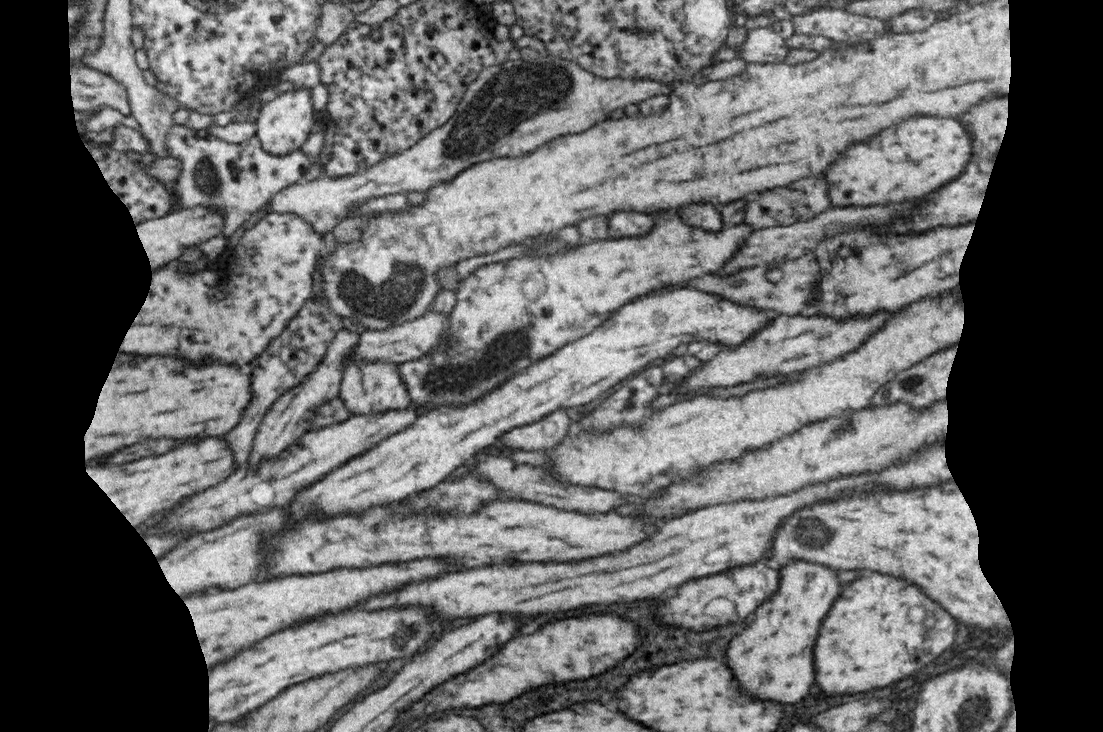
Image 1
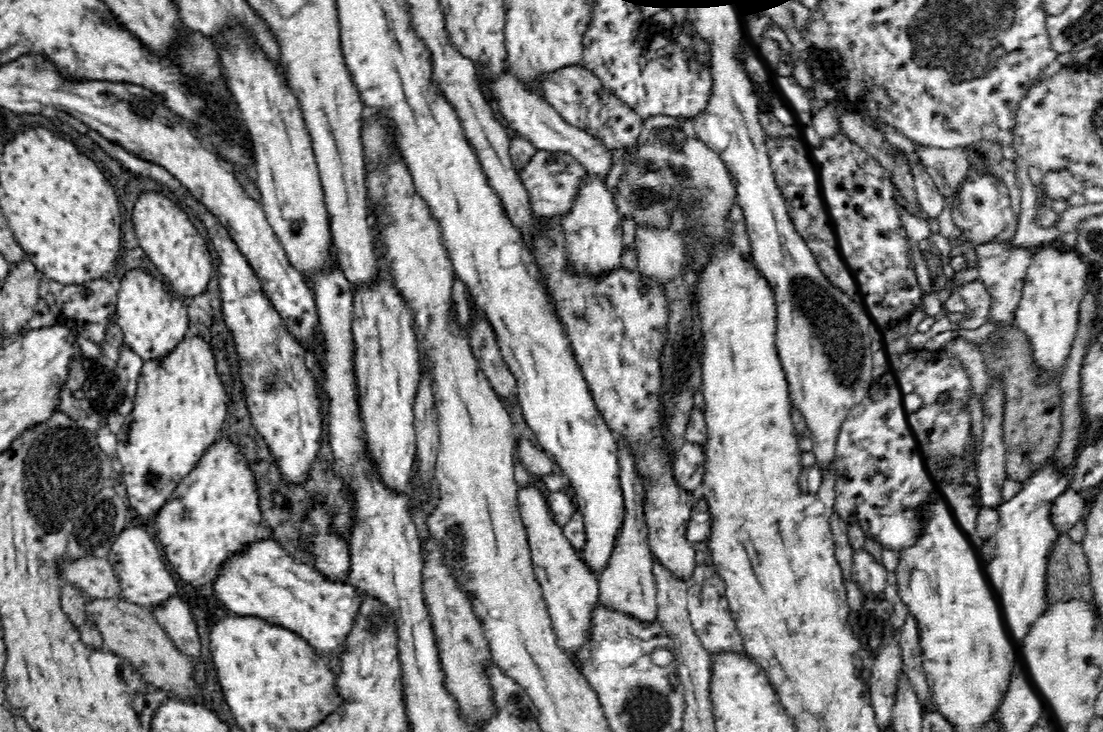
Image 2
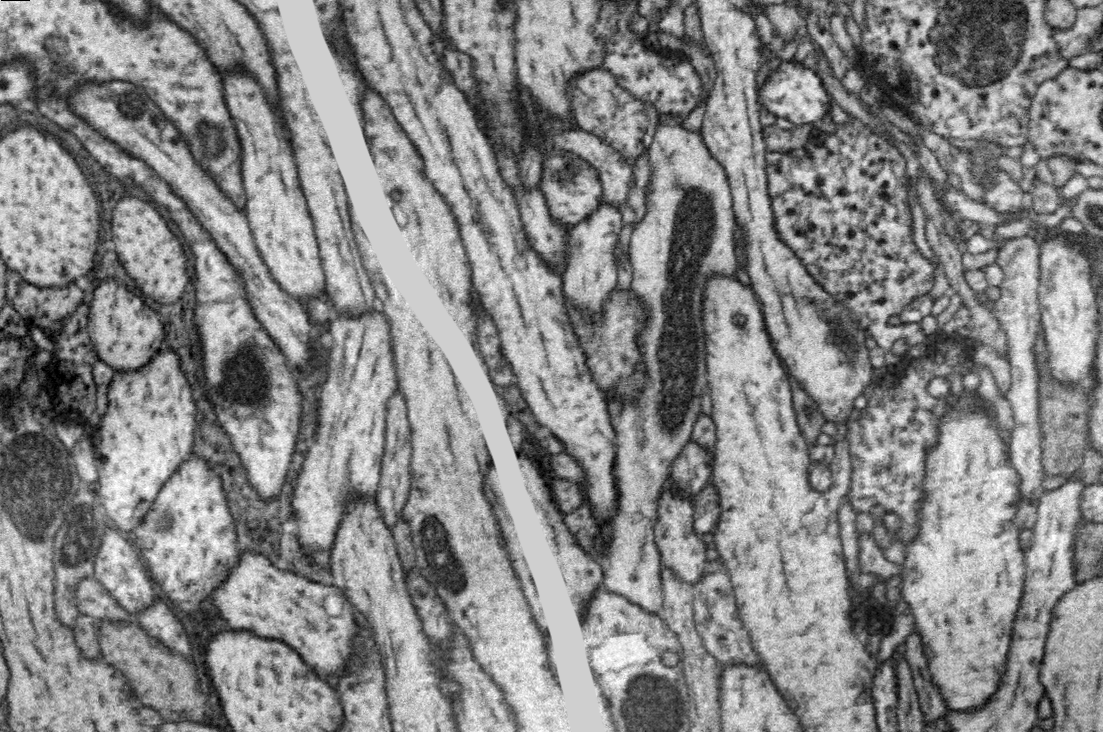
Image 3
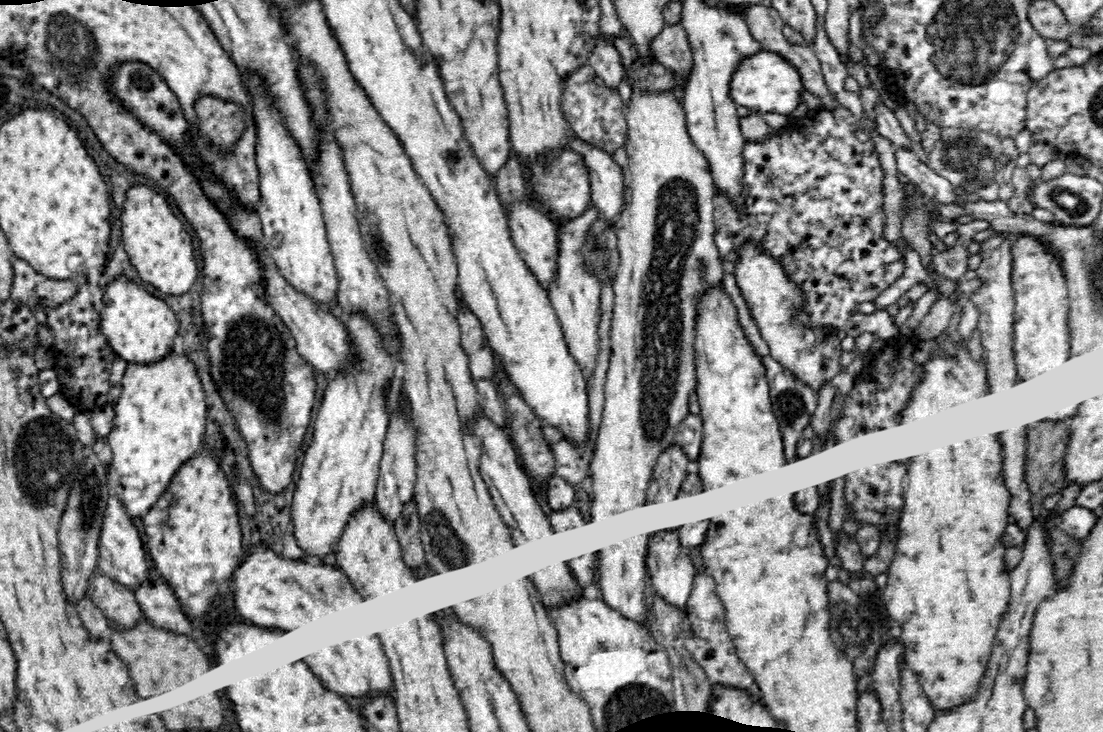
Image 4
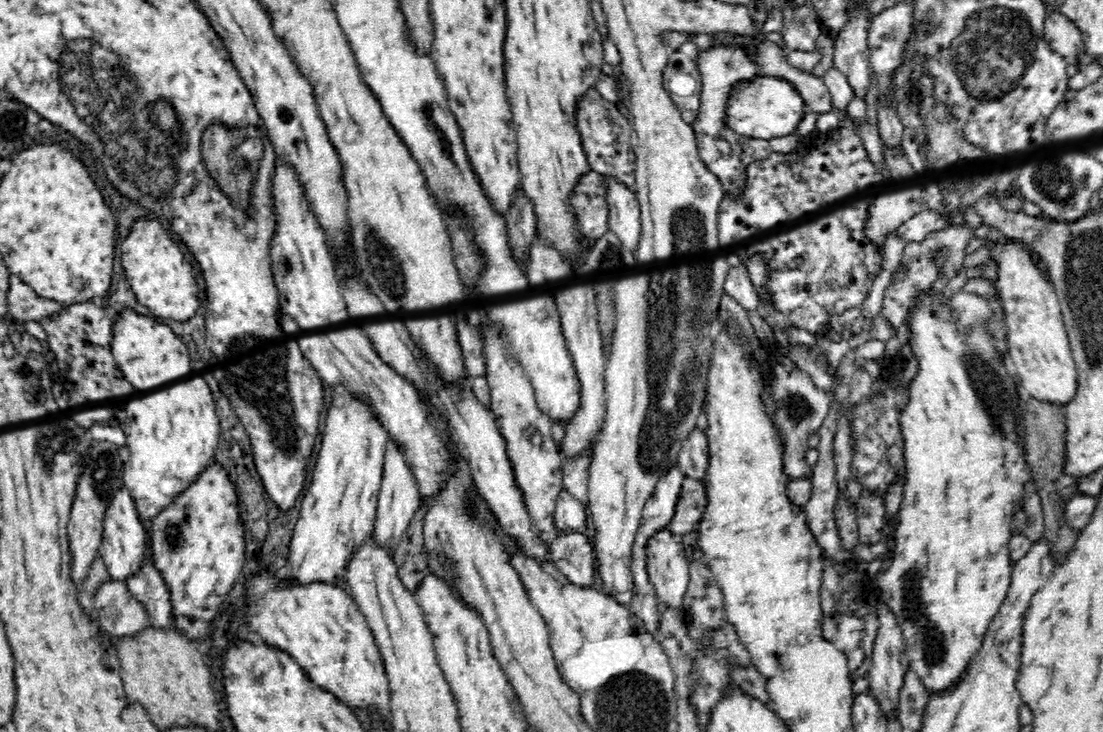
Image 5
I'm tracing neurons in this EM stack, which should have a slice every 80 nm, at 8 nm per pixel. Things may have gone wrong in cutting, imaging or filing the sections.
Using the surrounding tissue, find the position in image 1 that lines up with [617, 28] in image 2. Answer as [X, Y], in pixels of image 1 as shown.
[220, 317]

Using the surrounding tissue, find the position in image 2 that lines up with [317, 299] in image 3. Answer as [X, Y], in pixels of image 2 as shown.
[332, 294]

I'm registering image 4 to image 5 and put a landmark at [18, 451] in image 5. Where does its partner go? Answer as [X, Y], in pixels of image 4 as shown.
[2, 459]

